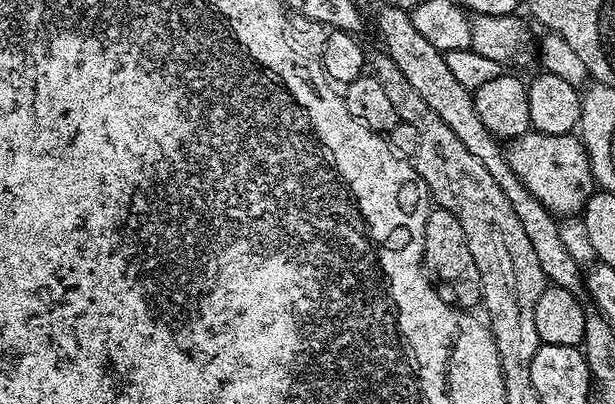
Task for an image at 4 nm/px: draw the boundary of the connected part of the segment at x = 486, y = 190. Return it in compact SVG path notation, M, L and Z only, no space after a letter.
M380 48L374 51L373 54L371 51L371 53L367 55L366 62L370 67L371 73L382 84L382 88L386 88L386 96L392 101L394 112L398 112L400 120L406 124L414 124L414 128L418 128L418 152L414 156L414 165L419 181L424 183L424 188L429 199L431 199L439 209L450 212L450 216L455 216L458 220L458 224L462 224L462 232L466 236L466 248L470 248L470 256L474 256L474 264L478 267L478 272L480 273L480 297L482 299L482 307L484 306L485 312L488 313L489 319L487 318L487 321L490 323L492 337L496 340L500 362L528 362L528 358L534 360L534 356L539 352L542 345L540 337L538 336L538 328L534 328L534 308L538 304L538 296L542 296L542 292L546 285L546 279L544 277L542 264L538 264L538 252L534 252L534 244L530 244L530 236L526 236L526 228L522 228L522 220L516 215L516 210L512 206L511 197L501 189L497 189L497 186L494 185L494 178L483 166L483 162L481 162L477 156L474 156L473 153L462 144L461 140L458 140L458 136L450 130L449 125L439 118L437 112L434 112L434 110L430 108L430 105L426 104L426 101L422 96L414 90L413 85L403 78L401 69L398 68L398 65L395 64L394 60L391 59L391 56L389 56L387 52Z

